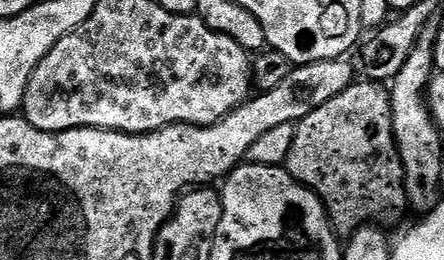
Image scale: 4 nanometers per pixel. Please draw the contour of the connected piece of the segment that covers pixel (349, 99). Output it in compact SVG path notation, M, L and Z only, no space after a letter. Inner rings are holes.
M354 82L343 94L331 98L331 102L319 106L297 125L295 142L284 167L289 175L309 188L323 202L325 213L333 224L338 237L348 238L366 226L380 222L389 226L409 208L405 189L405 171L397 143L393 137L393 115L391 114L391 92L381 82Z

